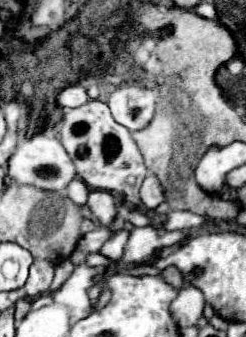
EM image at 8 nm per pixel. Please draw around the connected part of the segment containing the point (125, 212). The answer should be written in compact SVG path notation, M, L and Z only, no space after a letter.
M118 204L118 214L120 214L124 220L128 220L130 224L134 224L134 226L146 226L146 224L152 224L150 218L144 216L142 212L138 212L138 210L130 210L130 208L120 206L120 204Z

